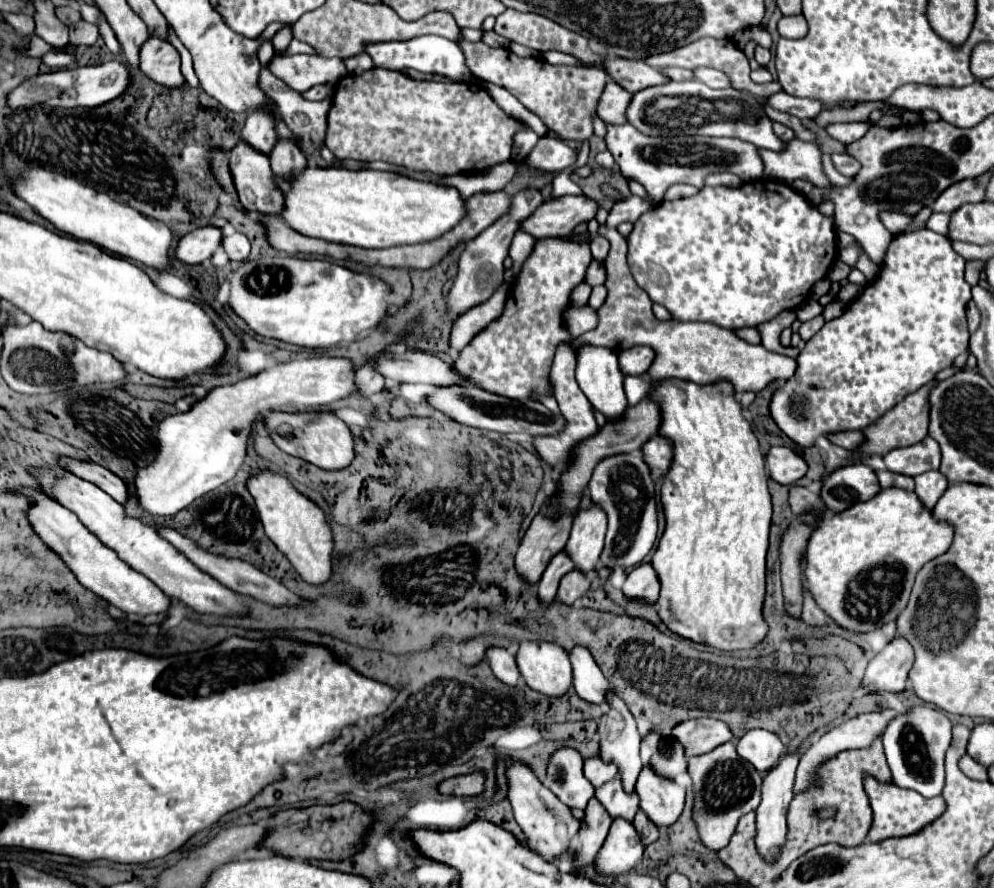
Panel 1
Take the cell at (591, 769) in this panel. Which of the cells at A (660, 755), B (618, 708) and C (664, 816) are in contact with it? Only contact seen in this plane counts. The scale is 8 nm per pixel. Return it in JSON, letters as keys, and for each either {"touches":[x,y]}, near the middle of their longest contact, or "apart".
{"A":"apart","B":{"touches":[609,764]},"C":"apart"}

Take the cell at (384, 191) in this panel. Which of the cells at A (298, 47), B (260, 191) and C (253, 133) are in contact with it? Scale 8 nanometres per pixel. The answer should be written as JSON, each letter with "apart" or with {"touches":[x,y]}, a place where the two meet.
{"A":"apart","B":{"touches":[283,196]},"C":"apart"}

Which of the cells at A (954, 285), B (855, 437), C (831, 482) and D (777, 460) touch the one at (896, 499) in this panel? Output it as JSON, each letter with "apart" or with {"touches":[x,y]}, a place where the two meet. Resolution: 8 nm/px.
{"A":"apart","B":"apart","C":{"touches":[853,503]},"D":"apart"}

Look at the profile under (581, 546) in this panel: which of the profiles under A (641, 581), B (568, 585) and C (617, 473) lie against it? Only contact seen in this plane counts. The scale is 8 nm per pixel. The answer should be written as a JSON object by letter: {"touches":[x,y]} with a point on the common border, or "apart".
{"A":"apart","B":{"touches":[582,570]},"C":{"touches":[606,528]}}

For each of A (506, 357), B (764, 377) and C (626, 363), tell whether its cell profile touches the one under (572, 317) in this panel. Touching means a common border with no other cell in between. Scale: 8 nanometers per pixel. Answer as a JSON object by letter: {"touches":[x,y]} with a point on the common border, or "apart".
{"A":{"touches":[564,324]},"B":{"touches":[588,330]},"C":"apart"}

